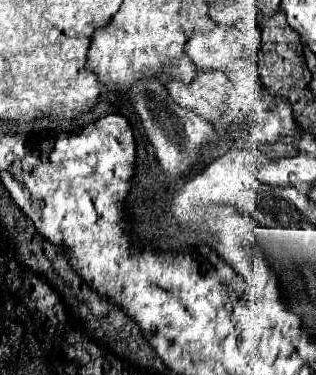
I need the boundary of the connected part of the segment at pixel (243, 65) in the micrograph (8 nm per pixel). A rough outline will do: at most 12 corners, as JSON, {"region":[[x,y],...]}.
{"region":[[215,26],[185,44],[199,70],[261,94],[259,28]]}

